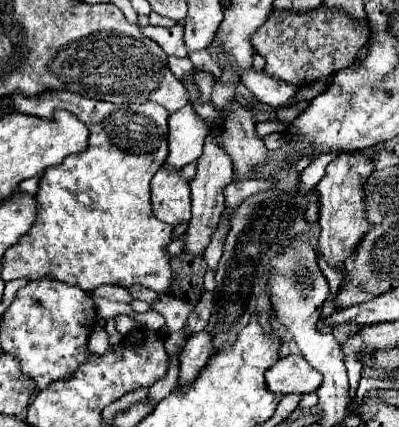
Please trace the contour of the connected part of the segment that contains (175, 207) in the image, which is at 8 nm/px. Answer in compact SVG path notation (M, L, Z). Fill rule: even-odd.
M164 164L150 182L154 216L170 226L190 220L190 182L170 164Z

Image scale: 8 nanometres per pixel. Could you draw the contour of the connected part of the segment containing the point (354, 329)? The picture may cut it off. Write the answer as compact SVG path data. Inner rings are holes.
M338 324L338 326L332 328L332 334L334 334L334 338L336 338L340 344L344 344L344 342L348 342L352 336L356 336L362 328L364 328L364 326L358 326L358 324Z

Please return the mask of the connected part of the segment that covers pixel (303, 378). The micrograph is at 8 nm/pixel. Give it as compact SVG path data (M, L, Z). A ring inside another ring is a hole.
M290 354L288 358L280 358L278 364L268 368L266 384L272 388L272 392L280 394L316 392L322 384L322 374L316 372L302 354Z

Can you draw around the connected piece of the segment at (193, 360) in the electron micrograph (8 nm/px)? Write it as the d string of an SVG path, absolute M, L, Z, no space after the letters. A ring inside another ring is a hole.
M200 330L196 334L192 334L180 354L180 384L182 380L190 380L190 376L194 376L194 372L198 372L198 368L202 368L202 364L206 364L206 360L212 354L212 340L214 336L210 332Z

